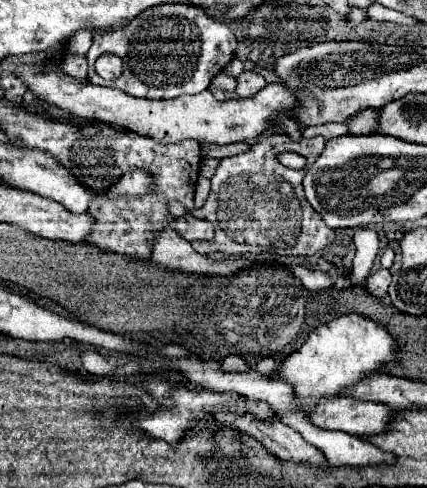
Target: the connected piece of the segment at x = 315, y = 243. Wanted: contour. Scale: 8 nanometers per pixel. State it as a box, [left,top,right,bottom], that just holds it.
[192,135,334,255]

